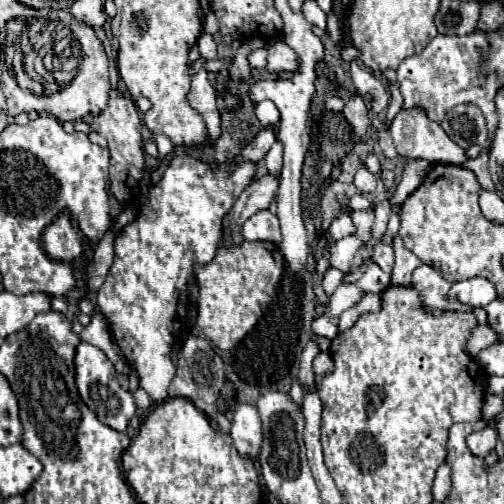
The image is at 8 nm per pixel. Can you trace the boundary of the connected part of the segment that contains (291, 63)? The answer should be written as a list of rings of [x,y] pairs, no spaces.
[[[280,39],[270,43],[268,45],[268,65],[266,65],[266,69],[270,73],[296,71],[296,53]]]

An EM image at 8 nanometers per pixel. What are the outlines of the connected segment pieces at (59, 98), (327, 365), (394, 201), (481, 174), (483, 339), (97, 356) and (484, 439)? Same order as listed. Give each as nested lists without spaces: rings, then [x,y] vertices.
[[[58,15],[58,19],[72,31],[72,35],[76,37],[76,41],[80,43],[82,59],[78,63],[78,73],[76,73],[76,77],[64,89],[60,89],[60,91],[56,91],[52,95],[36,97],[34,93],[20,89],[18,83],[16,83],[16,79],[12,77],[12,73],[8,71],[8,67],[2,65],[2,89],[4,89],[6,101],[8,101],[8,115],[12,115],[12,117],[16,117],[22,111],[28,113],[30,109],[36,109],[36,111],[46,111],[46,113],[54,115],[58,121],[64,123],[64,121],[78,121],[86,113],[98,115],[106,107],[106,99],[108,99],[108,91],[110,91],[110,81],[108,81],[108,57],[104,53],[102,43],[98,41],[98,37],[96,37],[96,33],[94,33],[92,27],[80,23],[72,15],[66,15],[66,17]]]
[[[318,353],[316,359],[314,359],[312,369],[314,369],[314,373],[316,373],[318,377],[324,377],[326,373],[334,371],[334,361],[332,361],[330,353]]]
[[[412,159],[412,161],[406,161],[404,163],[404,173],[402,173],[402,179],[398,181],[396,189],[394,189],[394,195],[390,199],[390,205],[392,207],[400,207],[404,203],[404,199],[416,191],[416,187],[422,183],[422,177],[424,177],[424,171],[430,163],[426,159]]]
[[[482,153],[476,159],[470,159],[468,163],[464,163],[464,167],[468,167],[470,171],[476,173],[482,189],[494,191],[494,183],[492,183],[492,177],[490,177],[490,171],[488,171],[488,153]]]
[[[476,323],[472,329],[472,335],[466,343],[466,353],[470,353],[472,357],[476,357],[482,349],[490,347],[496,341],[496,333],[490,329],[490,325],[486,323]]]
[[[80,341],[80,345],[76,347],[76,355],[74,355],[74,369],[76,369],[76,387],[78,393],[82,397],[82,401],[96,413],[96,417],[108,425],[110,429],[116,431],[126,431],[128,421],[136,415],[136,403],[130,391],[124,391],[120,387],[120,383],[116,381],[114,375],[114,367],[110,363],[110,359],[106,357],[106,353],[86,341]]]
[[[488,425],[488,427],[482,429],[482,431],[472,431],[472,433],[466,437],[466,441],[468,441],[468,447],[470,447],[470,451],[472,451],[474,455],[486,457],[486,455],[494,449],[496,437],[498,437],[496,431]]]

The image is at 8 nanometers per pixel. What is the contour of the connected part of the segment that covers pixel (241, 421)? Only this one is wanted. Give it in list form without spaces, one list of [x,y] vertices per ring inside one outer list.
[[[240,405],[232,419],[232,441],[238,453],[250,461],[258,461],[262,445],[262,421],[252,405]]]

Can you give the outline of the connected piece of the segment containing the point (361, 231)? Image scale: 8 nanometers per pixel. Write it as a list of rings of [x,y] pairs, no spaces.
[[[352,211],[352,219],[356,223],[356,235],[362,237],[362,241],[370,239],[370,227],[374,221],[374,211]]]

